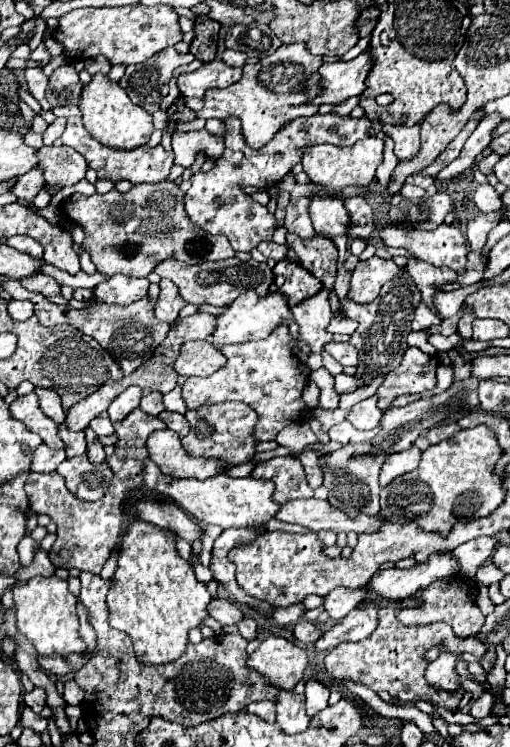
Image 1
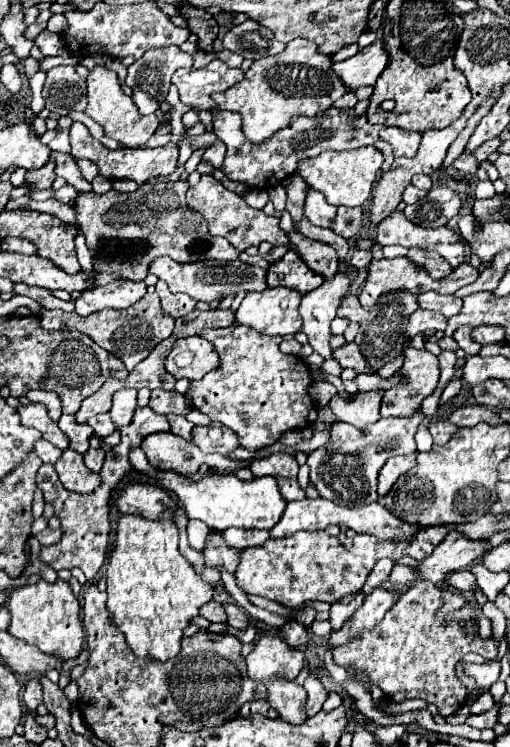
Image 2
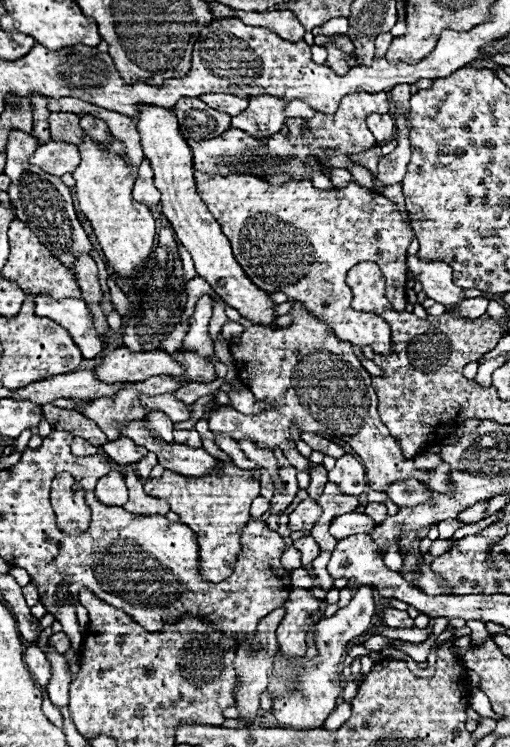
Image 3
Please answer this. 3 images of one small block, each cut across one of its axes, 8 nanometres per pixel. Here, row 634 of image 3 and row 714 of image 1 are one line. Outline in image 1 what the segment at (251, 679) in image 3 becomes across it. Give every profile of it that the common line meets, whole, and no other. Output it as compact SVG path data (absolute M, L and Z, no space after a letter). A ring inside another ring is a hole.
M270 700L252 702L252 704L246 706L246 710L252 712L252 714L256 714L256 716L260 716L260 718L266 720L266 722L274 722L274 720L276 720L276 716L274 716L274 704L272 704Z

